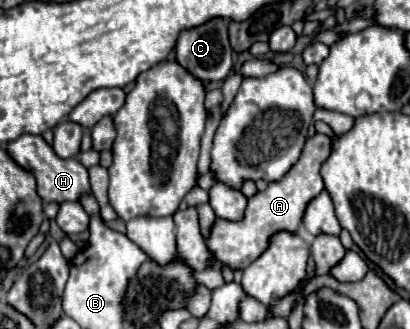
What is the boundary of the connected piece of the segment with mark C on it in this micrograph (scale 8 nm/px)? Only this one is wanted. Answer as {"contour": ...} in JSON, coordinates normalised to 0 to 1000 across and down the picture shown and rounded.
{"contour":[[[517,55],[478,85],[454,85],[439,97],[429,128],[429,182],[493,249],[502,243],[546,243],[566,213],[566,140],[556,122],[556,61]]]}

